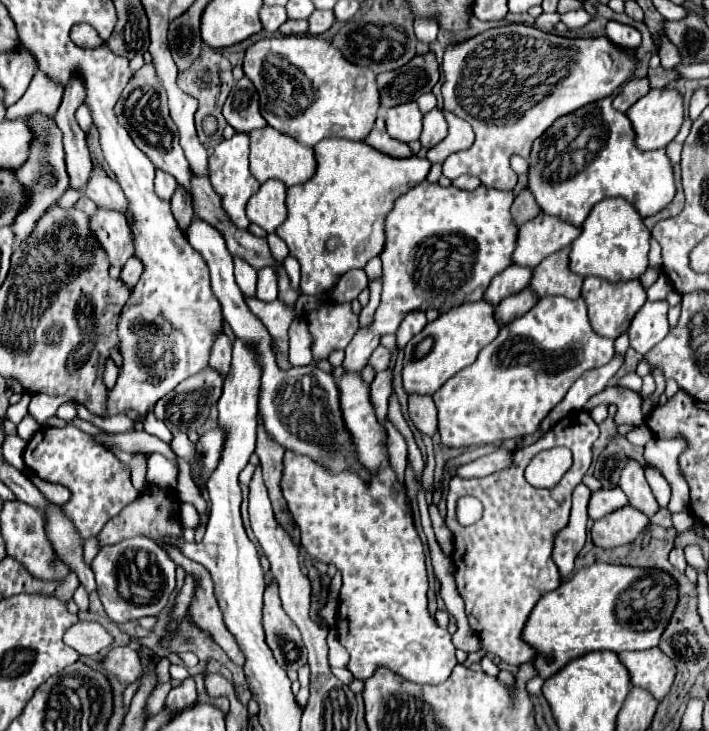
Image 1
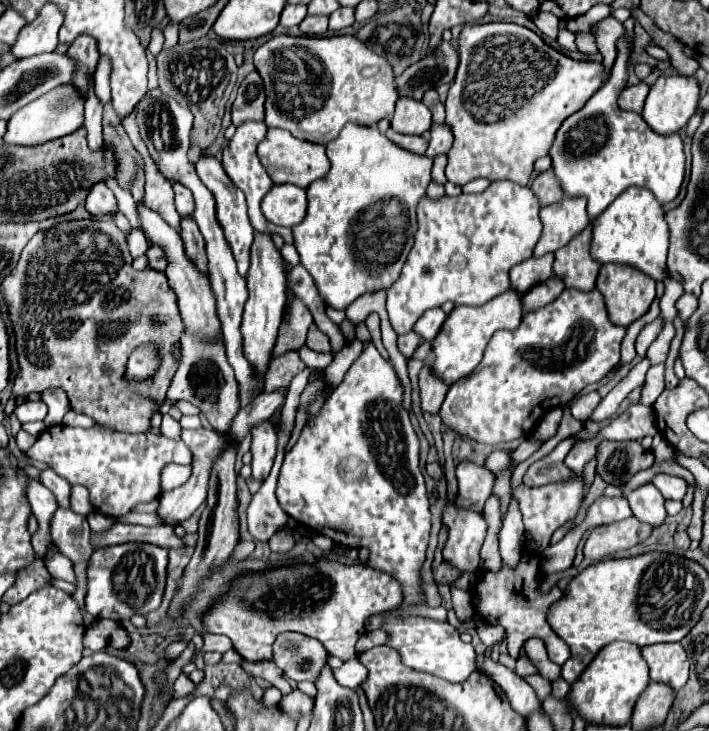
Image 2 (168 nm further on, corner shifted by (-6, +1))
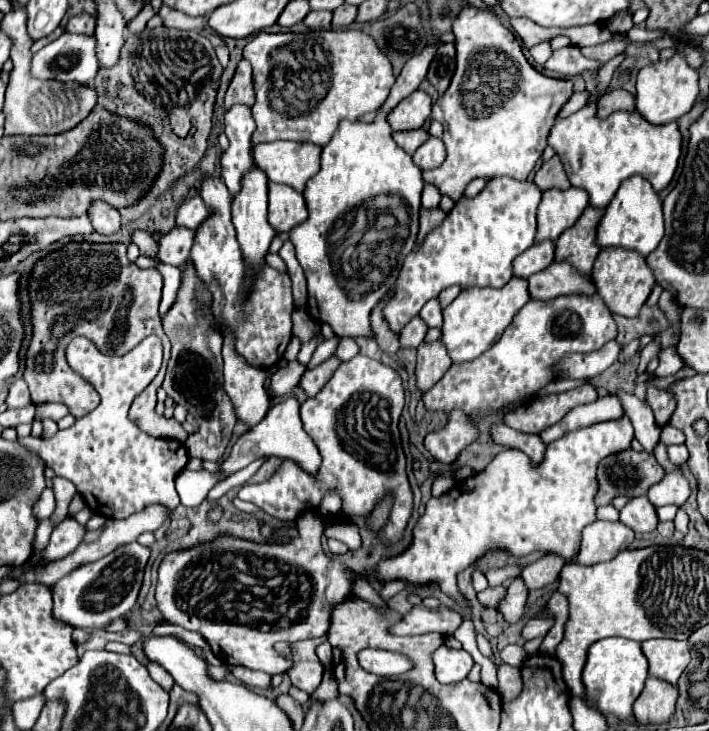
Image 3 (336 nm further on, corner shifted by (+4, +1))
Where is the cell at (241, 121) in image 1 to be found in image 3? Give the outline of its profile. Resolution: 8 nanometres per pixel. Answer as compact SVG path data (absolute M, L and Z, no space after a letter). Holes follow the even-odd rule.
M242 60L236 68L236 74L226 90L224 98L224 108L230 110L234 104L244 104L244 106L254 106L254 86L252 86L252 68L246 60Z

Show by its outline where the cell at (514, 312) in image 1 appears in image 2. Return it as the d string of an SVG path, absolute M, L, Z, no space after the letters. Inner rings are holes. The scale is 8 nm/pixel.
M552 276L546 282L536 284L532 290L528 290L524 294L524 310L532 312L532 310L538 310L538 308L550 304L552 300L556 300L560 296L562 290L564 290L564 282L558 276Z

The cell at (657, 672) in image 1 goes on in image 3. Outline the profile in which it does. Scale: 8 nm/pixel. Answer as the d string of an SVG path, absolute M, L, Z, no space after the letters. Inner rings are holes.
M646 640L642 642L642 652L648 660L648 674L668 684L678 682L682 670L690 662L688 642L678 640Z

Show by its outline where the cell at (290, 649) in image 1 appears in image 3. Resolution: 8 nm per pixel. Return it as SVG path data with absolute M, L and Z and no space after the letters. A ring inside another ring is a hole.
M328 632L322 638L302 640L302 642L278 642L274 648L284 654L292 662L292 668L286 670L286 676L290 678L292 686L306 690L312 694L320 680L322 680L322 664L316 656L316 646L328 639Z

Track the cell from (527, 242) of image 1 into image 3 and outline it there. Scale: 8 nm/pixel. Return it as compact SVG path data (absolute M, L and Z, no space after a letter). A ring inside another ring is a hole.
M582 188L548 190L538 206L538 234L536 244L544 240L558 240L588 206L588 194Z

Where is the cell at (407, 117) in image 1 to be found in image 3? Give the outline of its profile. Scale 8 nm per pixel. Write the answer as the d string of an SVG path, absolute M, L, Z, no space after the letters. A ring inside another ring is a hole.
M416 90L388 114L388 124L392 130L416 130L426 122L426 118L430 118L430 110L430 96L422 90Z

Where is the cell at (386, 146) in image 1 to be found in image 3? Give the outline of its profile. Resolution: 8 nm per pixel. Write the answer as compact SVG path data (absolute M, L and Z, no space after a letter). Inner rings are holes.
M422 128L408 130L408 132L392 132L392 138L402 150L406 150L408 154L414 154L428 140L428 132Z

